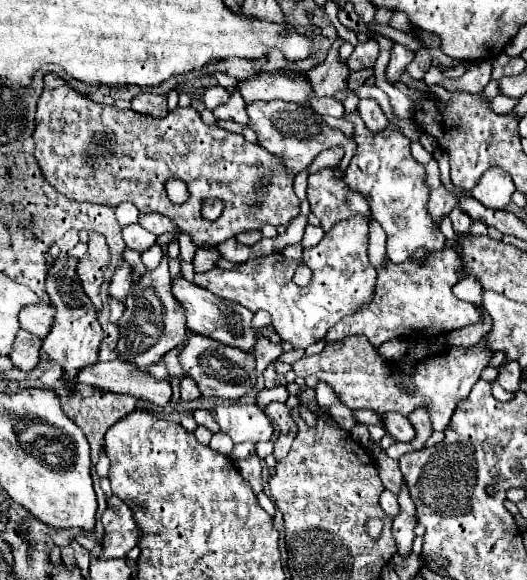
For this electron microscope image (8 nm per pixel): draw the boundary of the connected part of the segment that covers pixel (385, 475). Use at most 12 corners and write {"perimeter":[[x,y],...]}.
{"perimeter":[[380,451],[378,469],[386,489],[394,495],[402,485],[398,461]]}

